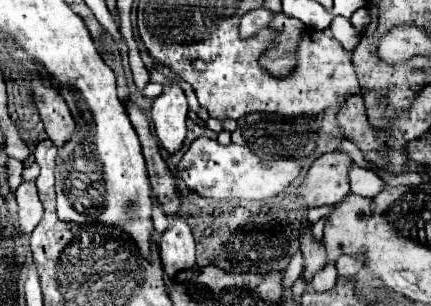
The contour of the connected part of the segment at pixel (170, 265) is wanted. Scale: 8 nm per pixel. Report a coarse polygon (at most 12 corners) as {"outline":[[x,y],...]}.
{"outline":[[184,218],[160,238],[168,278],[196,266],[196,242]]}

